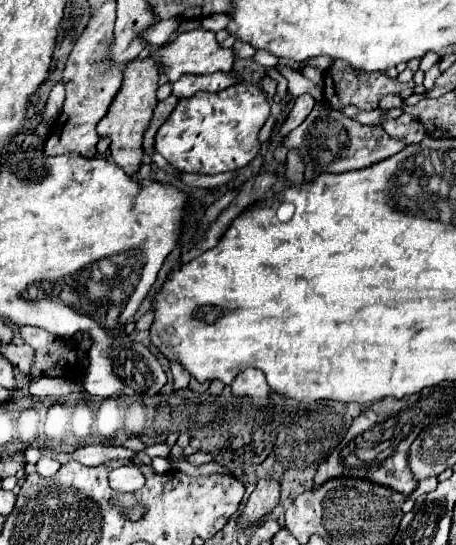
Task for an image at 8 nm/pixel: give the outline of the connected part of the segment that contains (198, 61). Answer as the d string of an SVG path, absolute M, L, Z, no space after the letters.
M191 30L191 32L183 32L179 34L171 44L161 48L161 64L165 66L165 74L167 78L173 82L177 80L181 74L209 74L209 72L231 72L235 68L235 52L233 48L223 48L217 38L215 32L209 30Z

